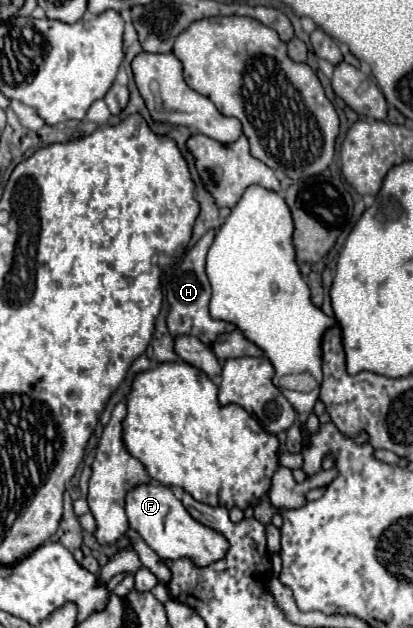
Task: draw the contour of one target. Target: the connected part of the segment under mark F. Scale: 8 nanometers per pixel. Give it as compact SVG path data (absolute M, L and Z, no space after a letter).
M142 483L136 485L126 493L126 515L128 523L134 531L142 535L142 539L162 557L162 559L178 559L178 557L190 557L196 565L210 565L212 561L224 557L228 543L226 539L196 523L190 513L184 509L184 505L174 497L170 487L158 485L158 483Z

